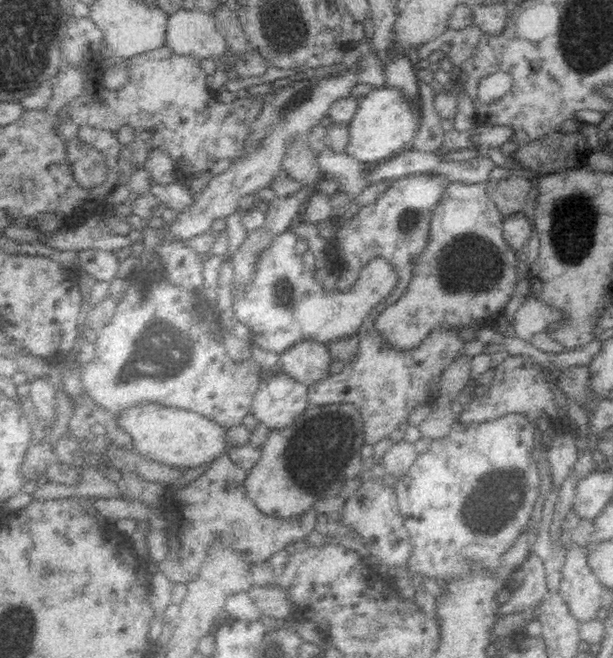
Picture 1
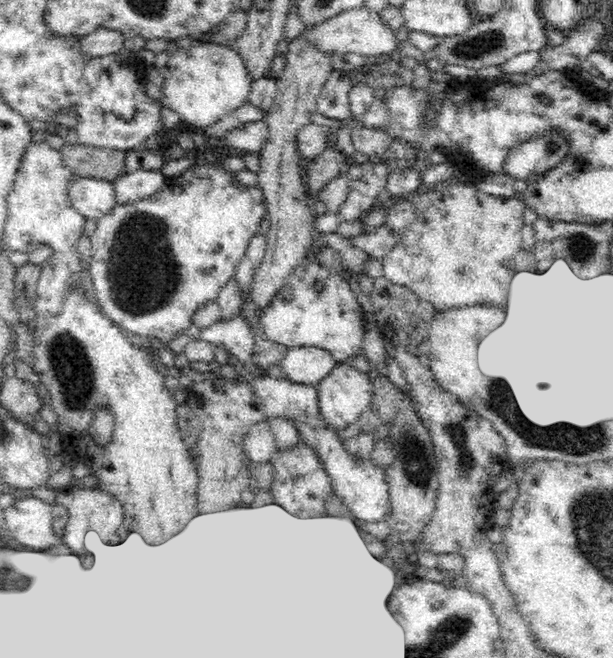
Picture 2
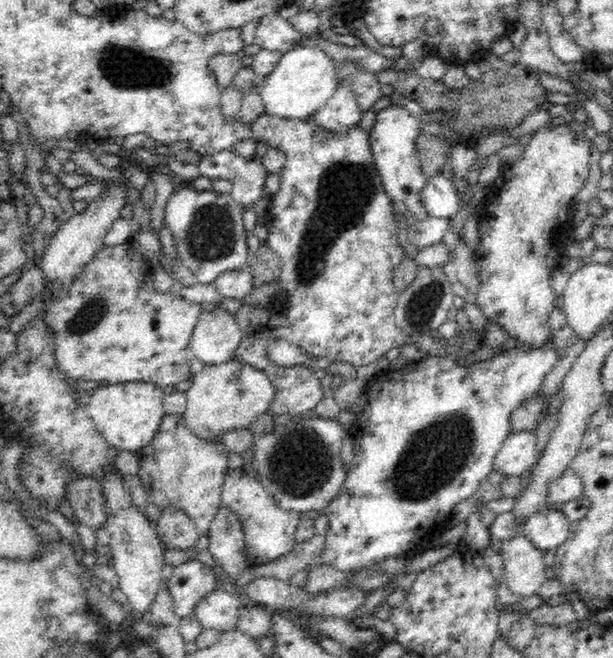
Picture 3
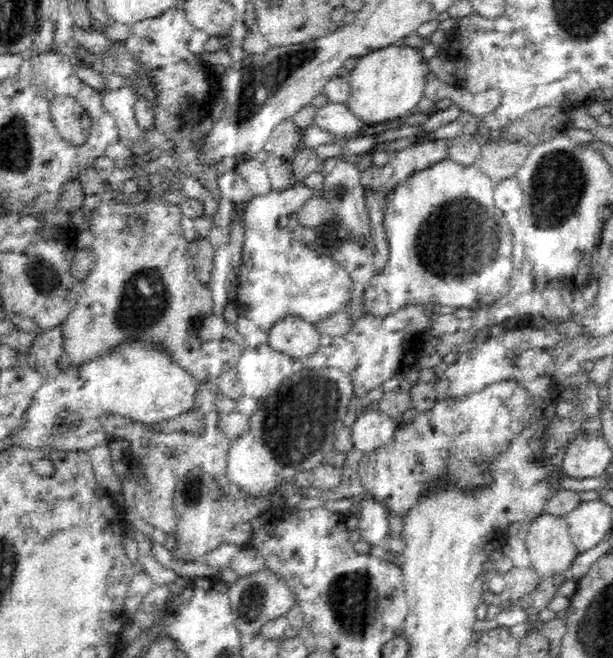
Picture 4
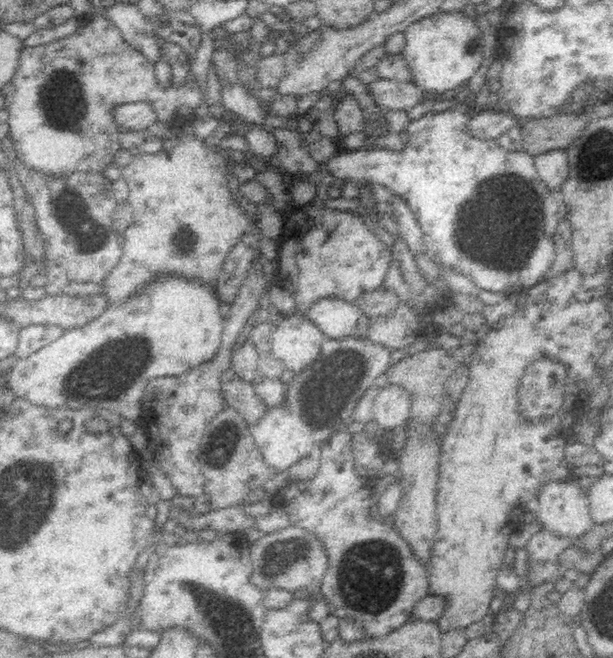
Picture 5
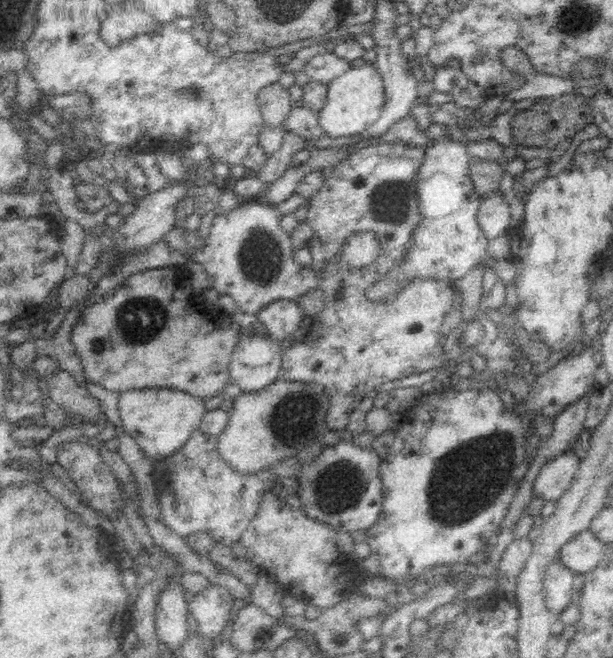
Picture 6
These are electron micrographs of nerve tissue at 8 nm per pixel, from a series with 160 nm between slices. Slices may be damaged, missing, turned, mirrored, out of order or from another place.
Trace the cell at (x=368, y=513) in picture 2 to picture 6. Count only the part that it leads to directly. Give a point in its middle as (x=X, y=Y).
(x=268, y=427)

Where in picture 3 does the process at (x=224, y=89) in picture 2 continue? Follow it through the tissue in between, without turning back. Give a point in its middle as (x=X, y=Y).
(x=305, y=80)

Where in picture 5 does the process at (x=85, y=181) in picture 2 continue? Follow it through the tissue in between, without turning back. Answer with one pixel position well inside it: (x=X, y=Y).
(x=552, y=167)

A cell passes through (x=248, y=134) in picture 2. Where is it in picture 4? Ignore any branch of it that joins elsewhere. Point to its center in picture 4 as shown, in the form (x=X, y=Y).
(x=336, y=118)

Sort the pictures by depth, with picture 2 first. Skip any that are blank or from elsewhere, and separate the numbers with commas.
2, 5, 4, 1, 6, 3

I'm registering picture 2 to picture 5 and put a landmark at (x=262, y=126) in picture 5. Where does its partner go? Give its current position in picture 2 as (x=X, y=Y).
(x=393, y=170)

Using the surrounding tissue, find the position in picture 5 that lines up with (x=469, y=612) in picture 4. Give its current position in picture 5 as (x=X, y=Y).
(x=485, y=589)

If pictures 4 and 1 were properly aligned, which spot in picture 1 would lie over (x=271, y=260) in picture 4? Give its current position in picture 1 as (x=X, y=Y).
(x=289, y=294)

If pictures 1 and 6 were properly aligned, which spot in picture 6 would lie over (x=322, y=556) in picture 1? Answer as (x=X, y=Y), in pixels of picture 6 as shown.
(x=296, y=523)

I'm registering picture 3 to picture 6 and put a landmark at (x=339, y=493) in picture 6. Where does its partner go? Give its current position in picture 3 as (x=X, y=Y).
(x=306, y=468)

